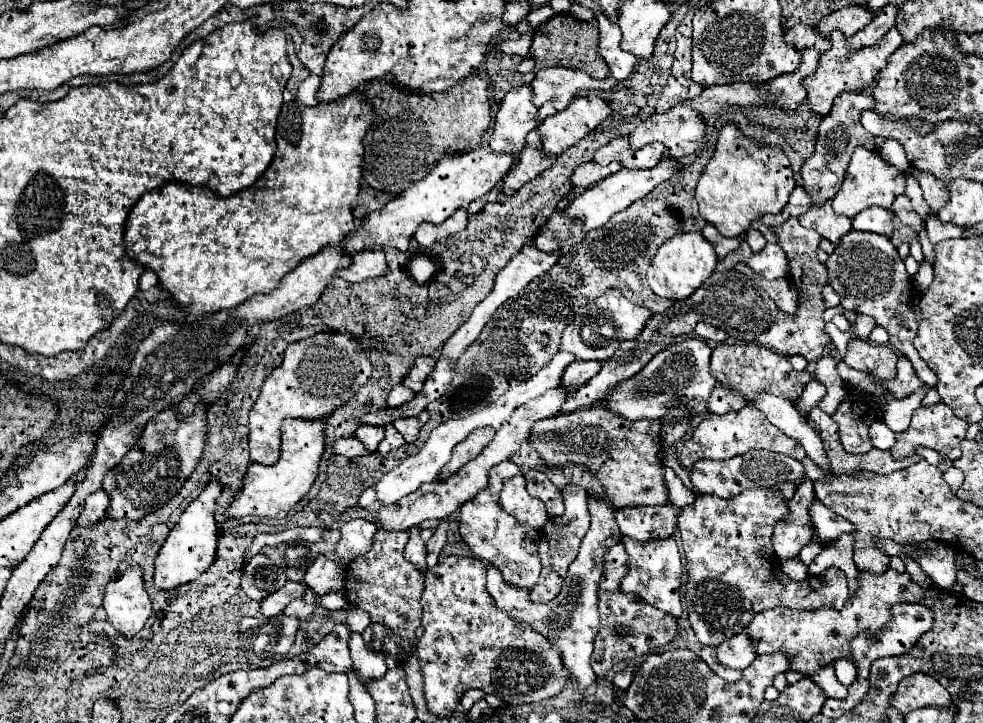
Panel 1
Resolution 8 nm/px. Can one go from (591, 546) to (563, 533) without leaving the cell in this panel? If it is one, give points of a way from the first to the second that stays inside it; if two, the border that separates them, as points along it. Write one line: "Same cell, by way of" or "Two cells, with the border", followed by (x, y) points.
Two cells, with the border (529, 590), (530, 599), (543, 604), (552, 601), (561, 591), (568, 567), (578, 556), (580, 543), (591, 525), (587, 504), (588, 495)

